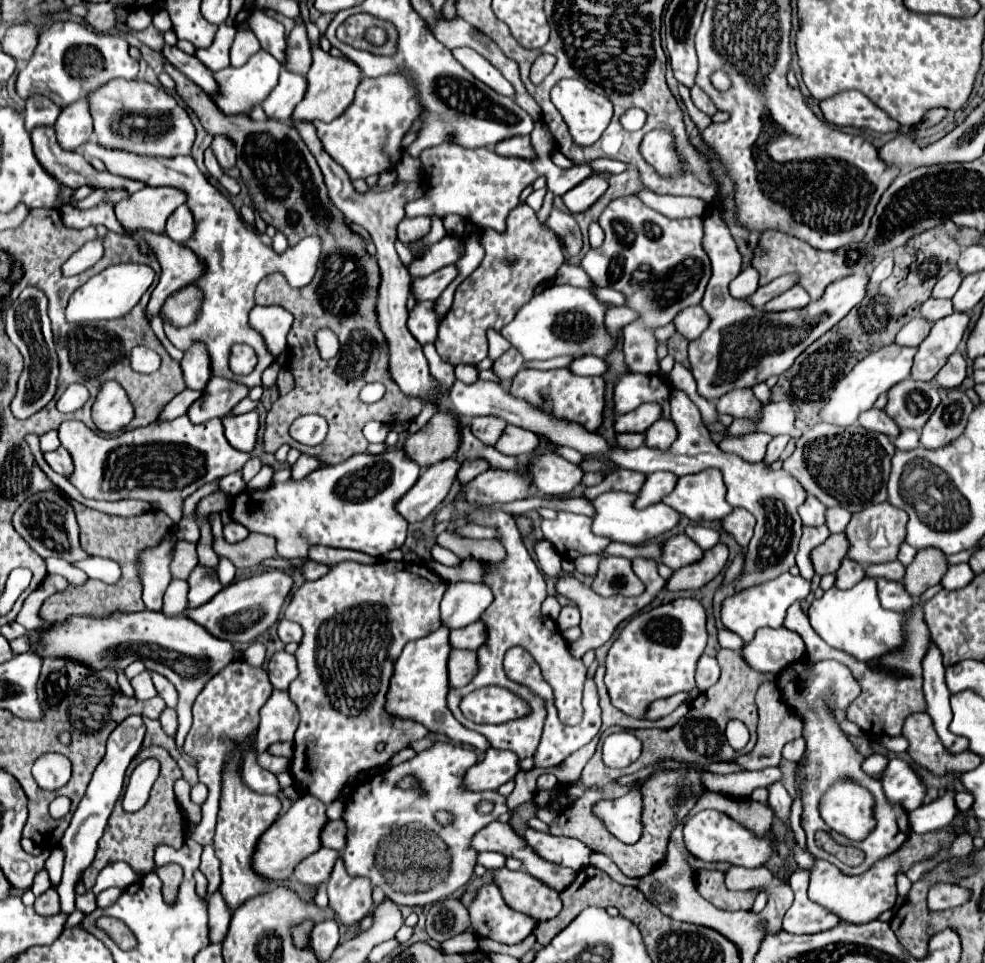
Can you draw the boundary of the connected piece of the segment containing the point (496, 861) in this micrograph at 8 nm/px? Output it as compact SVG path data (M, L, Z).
M483 852L483 854L477 856L477 864L485 866L487 870L501 868L501 866L505 866L505 856L501 856L501 854L493 854L493 852Z

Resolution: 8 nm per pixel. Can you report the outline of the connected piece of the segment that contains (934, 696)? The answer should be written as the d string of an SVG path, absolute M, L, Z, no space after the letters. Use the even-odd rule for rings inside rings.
M935 642L929 644L921 666L925 680L923 690L927 700L927 714L933 718L939 738L951 752L967 750L965 738L957 738L955 734L949 734L949 718L953 718L953 714L949 706L949 690L945 686L945 668L941 662L941 650L937 648Z

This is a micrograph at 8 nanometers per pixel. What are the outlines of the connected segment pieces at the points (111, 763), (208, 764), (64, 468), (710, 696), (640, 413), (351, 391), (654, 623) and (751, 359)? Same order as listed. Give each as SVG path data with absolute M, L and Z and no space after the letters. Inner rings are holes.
M127 716L109 736L107 740L107 754L103 756L103 760L99 762L91 782L89 782L89 788L87 788L87 794L83 796L83 800L79 802L73 818L71 818L71 824L69 828L65 830L63 838L61 838L61 846L65 850L65 870L63 870L63 878L61 878L61 884L57 886L57 892L59 892L59 898L61 898L61 912L63 914L69 914L75 910L75 884L77 884L77 878L81 876L81 872L85 872L85 868L93 862L95 858L95 852L97 852L97 842L107 826L107 818L123 790L123 778L125 778L125 770L127 766L131 764L131 760L137 756L137 752L141 750L141 742L143 742L143 736L145 736L145 724L143 724L143 718L141 716Z
M235 660L207 682L207 686L201 690L193 704L193 726L185 738L183 750L197 762L199 782L203 782L209 788L209 796L203 804L203 820L197 824L191 836L199 844L213 842L221 794L221 770L225 764L225 756L237 750L239 742L249 738L257 730L259 710L267 702L271 690L273 686L263 668L253 668L243 660Z
M59 446L59 448L53 450L53 452L47 452L47 454L45 454L45 462L47 462L55 472L59 472L61 476L69 476L69 474L73 472L71 456L69 456L69 452L67 452L63 446Z
M721 648L717 652L717 662L721 666L721 678L709 690L705 690L697 700L691 702L687 716L681 718L673 728L669 728L669 730L659 730L659 728L633 730L633 734L643 742L643 752L633 762L633 768L651 766L665 758L683 760L683 762L703 762L703 764L705 762L729 762L735 756L741 756L755 746L755 738L753 738L753 740L749 740L749 744L743 750L739 750L739 752L733 750L725 738L725 724L733 716L733 718L739 718L741 722L745 722L749 732L755 734L755 728L757 728L755 692L763 682L775 682L777 674L759 674L745 662L741 652L733 652L733 650L725 650L725 648Z
M645 404L639 406L637 410L629 412L629 414L621 414L615 418L615 432L645 432L649 424L653 424L655 420L659 420L659 406L653 404Z
M165 64L165 72L175 80L177 84L177 94L183 98L183 102L197 114L199 122L203 124L203 128L207 130L207 134L211 136L227 136L231 138L231 142L237 148L237 168L241 170L241 178L243 182L247 182L253 206L257 208L259 216L273 226L277 232L287 236L289 246L295 246L301 238L315 234L321 238L323 242L323 256L321 256L321 266L317 272L317 278L305 286L305 288L293 288L287 284L285 276L275 272L265 276L255 292L255 300L259 306L269 306L269 304L277 304L283 306L285 310L289 310L295 316L293 322L293 330L289 330L287 334L287 352L289 352L289 360L287 360L287 370L291 370L295 386L289 394L279 396L277 402L273 402L271 410L267 412L265 418L265 434L263 434L263 450L265 454L273 454L281 444L289 444L291 448L297 448L301 454L309 454L315 456L321 466L333 466L343 462L345 458L357 454L357 452L365 452L367 450L367 440L363 436L363 426L371 420L379 420L383 424L395 424L395 422L403 422L403 420L413 420L423 404L419 398L407 398L405 394L401 394L399 386L389 378L387 368L389 368L389 348L385 342L385 336L381 334L379 328L379 320L377 320L377 312L375 312L375 304L377 304L377 286L381 282L381 274L379 274L379 266L377 260L373 256L367 254L367 244L365 240L351 232L349 226L343 220L343 214L333 206L333 202L329 202L327 196L327 186L323 182L323 174L313 158L313 154L309 152L307 144L301 140L299 132L289 126L289 124L281 124L281 122L253 122L249 116L239 114L233 118L225 118L221 114L221 110L217 110L213 106L213 102L209 102L209 96L193 82L189 82L189 78L185 78L183 74L179 74L179 70L173 70L173 66ZM319 328L331 328L341 342L341 348L337 352L335 358L331 360L321 360L317 346L315 346L315 332ZM369 382L381 382L385 386L385 396L379 402L373 404L365 404L359 400L359 390L369 384ZM303 414L321 414L327 422L329 422L329 434L325 438L323 444L319 446L303 446L299 442L295 442L289 436L289 426L295 418L303 416Z
M677 598L669 604L663 604L633 616L621 630L619 638L611 644L607 654L605 684L607 684L613 706L633 718L643 718L647 704L651 704L653 700L669 698L677 692L689 692L695 686L695 664L707 644L705 622L707 622L705 608L701 606L699 600L693 600L693 598Z
M705 212L703 226L703 248L711 260L713 274L701 306L709 314L711 322L697 340L689 342L689 362L699 394L711 402L735 388L753 388L773 374L783 374L813 340L829 332L867 294L869 274L861 272L835 280L819 300L809 302L805 308L783 312L759 310L745 300L731 298L729 294L729 283L740 273L742 263L729 228L717 212Z

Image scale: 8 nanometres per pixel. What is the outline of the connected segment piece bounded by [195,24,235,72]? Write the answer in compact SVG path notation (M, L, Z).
M221 24L217 34L215 34L215 40L209 48L201 48L195 52L195 56L203 62L203 66L207 66L211 72L217 72L217 70L223 70L229 66L229 48L233 44L233 38L235 38L235 28L227 26L227 24Z

